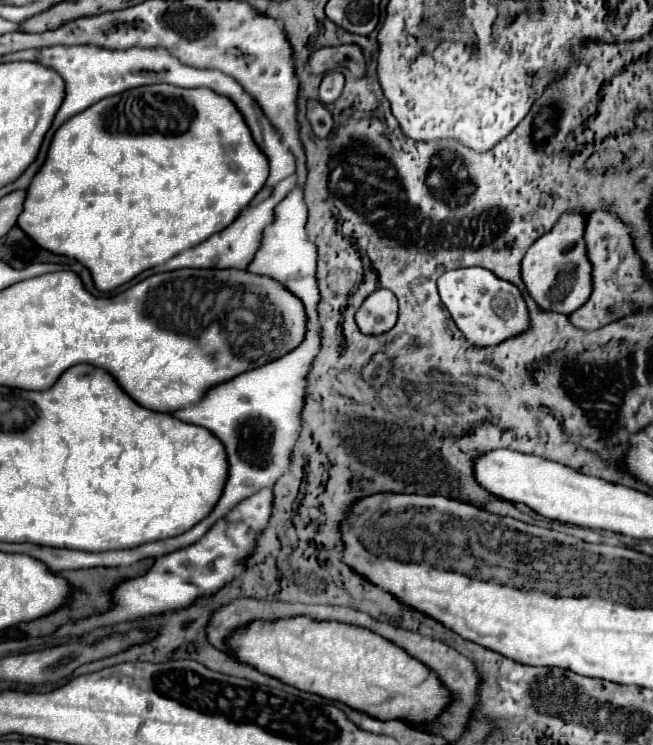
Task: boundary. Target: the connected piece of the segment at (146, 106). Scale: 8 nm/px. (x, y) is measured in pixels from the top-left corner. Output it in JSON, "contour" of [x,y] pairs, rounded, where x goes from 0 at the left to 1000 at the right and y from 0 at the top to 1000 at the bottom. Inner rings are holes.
{"contour":[[[245,111],[245,114],[224,114],[224,117],[208,117],[208,119],[190,122],[184,128],[159,133],[159,136],[141,141],[138,146],[113,154],[83,179],[80,195],[74,200],[74,213],[43,251],[43,267],[37,270],[37,283],[28,291],[31,307],[40,315],[46,315],[61,332],[67,332],[67,334],[74,334],[86,342],[113,345],[126,356],[132,356],[138,361],[138,366],[144,369],[141,372],[144,383],[153,391],[172,391],[172,388],[196,380],[199,374],[205,374],[217,364],[233,361],[239,356],[248,356],[251,350],[263,348],[276,337],[294,334],[303,326],[309,326],[312,321],[319,321],[322,315],[340,310],[343,305],[349,305],[368,289],[368,283],[392,264],[392,259],[410,243],[410,213],[403,207],[404,203],[398,203],[392,197],[392,192],[386,187],[386,179],[380,176],[380,170],[374,165],[374,157],[368,154],[368,146],[349,130],[340,130],[340,128],[334,128],[331,138],[346,141],[346,144],[340,144],[340,149],[343,149],[340,160],[322,157],[322,160],[309,160],[309,162],[276,162],[276,119],[260,117],[260,122],[254,122],[254,128],[251,128],[248,111]],[[349,141],[355,141],[355,173],[349,170]]]}

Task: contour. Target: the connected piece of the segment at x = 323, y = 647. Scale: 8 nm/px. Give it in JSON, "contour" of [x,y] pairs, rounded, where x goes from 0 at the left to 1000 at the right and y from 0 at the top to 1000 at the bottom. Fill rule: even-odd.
{"contour":[[[472,828],[426,831],[417,836],[389,834],[377,847],[361,847],[352,855],[355,879],[374,890],[383,890],[395,901],[429,911],[453,925],[493,933],[499,938],[524,941],[539,952],[557,954],[579,965],[622,965],[622,968],[658,968],[686,944],[686,928],[674,922],[674,914],[655,895],[631,885],[622,874],[594,863],[588,855],[573,852],[545,839],[530,839],[518,834],[478,834]]]}

